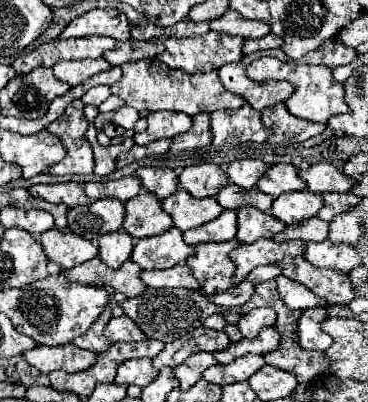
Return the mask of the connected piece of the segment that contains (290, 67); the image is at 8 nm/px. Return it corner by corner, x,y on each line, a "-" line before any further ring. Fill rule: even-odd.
259,58
259,60
251,62
251,66
247,68
247,76
255,82
267,82
267,80
289,82
295,88
295,92
291,98
285,100
285,104
293,116
325,124
331,116
349,112
349,108
343,100
343,86
333,78
331,68
327,68
327,66
305,66
305,64
297,64
297,62
281,62
277,58

